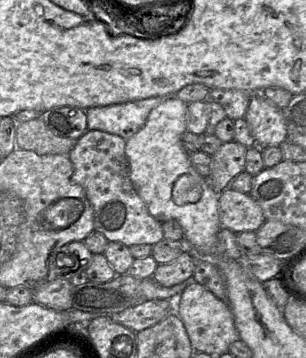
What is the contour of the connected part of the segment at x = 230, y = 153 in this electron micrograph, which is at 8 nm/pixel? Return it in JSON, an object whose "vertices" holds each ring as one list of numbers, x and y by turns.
{"vertices":[[230,141,222,143,211,156,208,181,215,191,221,193,227,189,233,179,245,170,247,150,244,145]]}

